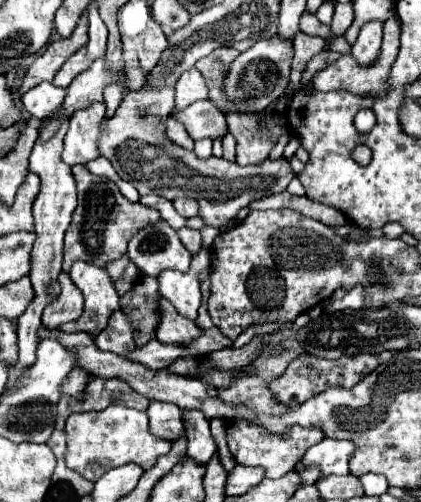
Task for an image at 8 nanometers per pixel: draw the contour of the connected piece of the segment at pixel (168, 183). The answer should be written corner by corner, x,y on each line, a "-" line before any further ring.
166,87
166,89
140,89
140,91
124,93
124,99
122,99
120,107
116,109
116,113
112,117
102,119
100,137
98,137
98,151
100,151
102,157
110,159
110,163
120,173
120,177
130,181
140,191
140,195
156,193
156,195
162,195
170,201
174,201
176,197
188,195
188,197
200,201
200,217
204,221
208,221
210,225
220,227
226,221
236,219
236,215
244,207
248,207
254,199
262,199
262,197
280,193
294,179
294,171
292,171
292,167
286,159
278,159
278,161
268,159
268,161
264,161
262,165
256,165
256,167
254,165
238,167
236,163
230,163
226,159
216,159
216,157
210,157
210,159
202,161
194,155
194,151
180,149
164,133
166,119
168,119
172,109
174,109
174,89
170,89
170,87

